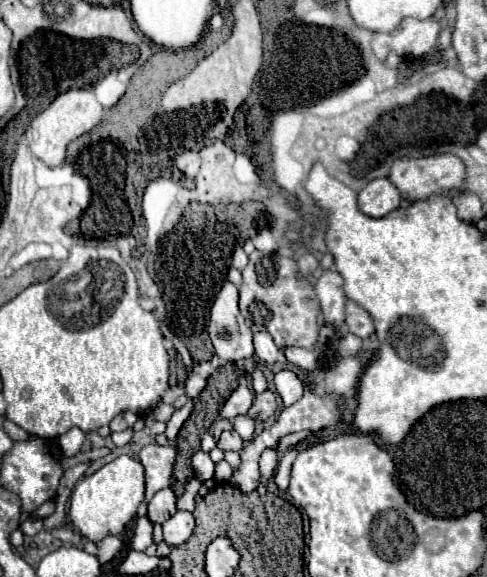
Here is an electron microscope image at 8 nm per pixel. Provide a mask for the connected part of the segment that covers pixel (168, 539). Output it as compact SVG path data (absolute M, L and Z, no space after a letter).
M178 510L162 526L164 526L164 542L168 546L180 546L190 538L194 530L194 516L188 510Z

